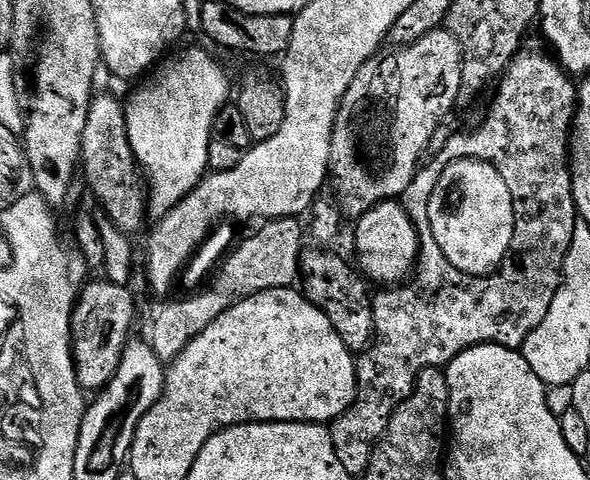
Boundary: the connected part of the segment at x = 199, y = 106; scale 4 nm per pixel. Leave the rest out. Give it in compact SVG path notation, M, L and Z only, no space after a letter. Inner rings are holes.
M191 47L180 55L174 55L164 58L154 74L144 78L138 84L140 87L132 93L131 100L126 100L125 103L129 145L145 176L149 188L149 215L155 221L168 215L208 174L207 158L213 138L215 116L219 114L219 110L228 106L227 94L231 91L222 65L209 52L202 51L199 47Z

